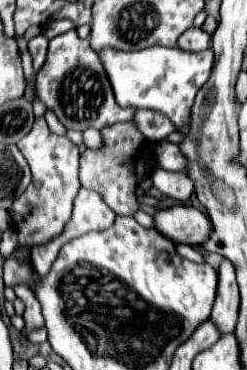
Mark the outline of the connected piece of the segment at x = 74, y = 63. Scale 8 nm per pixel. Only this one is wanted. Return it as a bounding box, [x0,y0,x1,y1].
[37,31,135,131]

